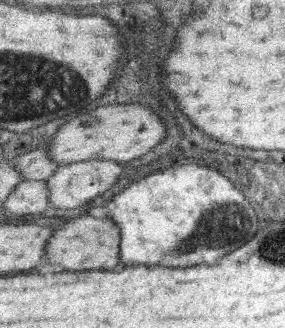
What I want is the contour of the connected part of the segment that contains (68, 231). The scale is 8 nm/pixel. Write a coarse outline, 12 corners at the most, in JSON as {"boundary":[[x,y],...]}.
{"boundary":[[107,216],[58,223],[44,264],[121,267],[121,227]]}

